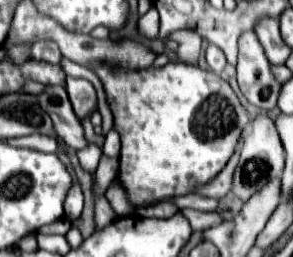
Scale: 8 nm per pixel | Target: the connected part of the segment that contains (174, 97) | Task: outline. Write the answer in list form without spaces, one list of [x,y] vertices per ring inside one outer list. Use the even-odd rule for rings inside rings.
[[[168,63],[162,69],[144,69],[124,73],[108,65],[96,65],[94,73],[102,79],[110,109],[114,113],[114,127],[122,139],[118,179],[124,185],[134,207],[156,199],[190,195],[198,187],[210,183],[234,155],[238,141],[252,121],[248,109],[240,103],[234,89],[216,73],[188,63]]]

